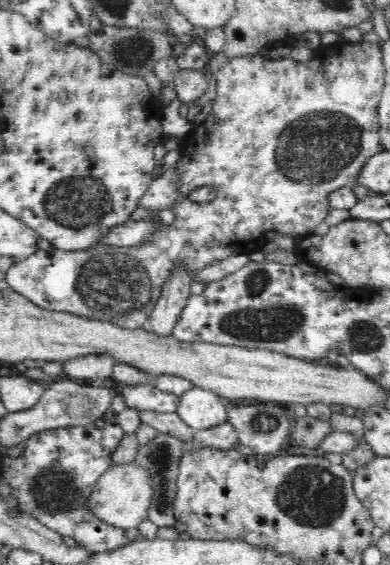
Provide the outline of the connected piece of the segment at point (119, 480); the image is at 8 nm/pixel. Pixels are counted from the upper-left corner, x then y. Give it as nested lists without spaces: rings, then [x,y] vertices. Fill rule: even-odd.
[[[134,463],[113,464],[91,487],[82,509],[86,509],[90,516],[96,517],[103,524],[110,525],[110,528],[124,531],[136,528],[147,519],[150,496],[152,496],[152,487],[148,485],[144,469]]]

